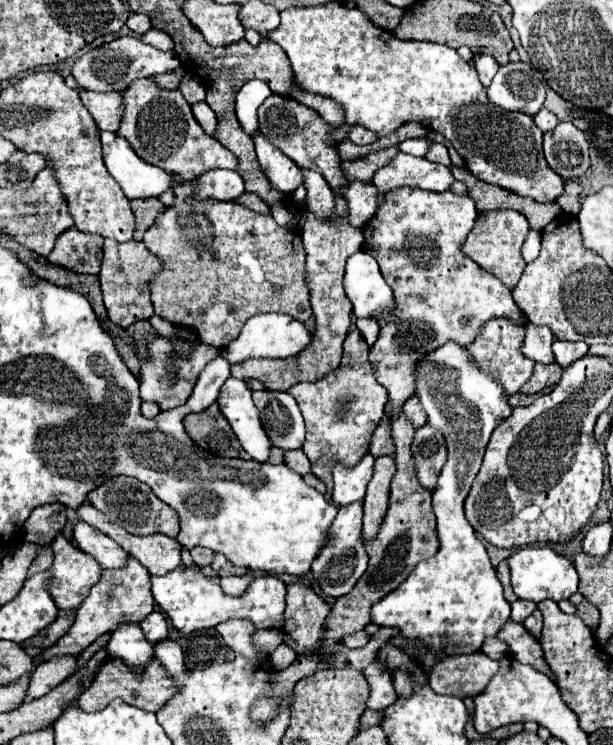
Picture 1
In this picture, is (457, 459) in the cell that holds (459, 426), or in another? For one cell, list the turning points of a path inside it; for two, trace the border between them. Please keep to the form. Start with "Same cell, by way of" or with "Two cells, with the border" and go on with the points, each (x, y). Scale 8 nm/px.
Same cell, by way of (464, 443)

